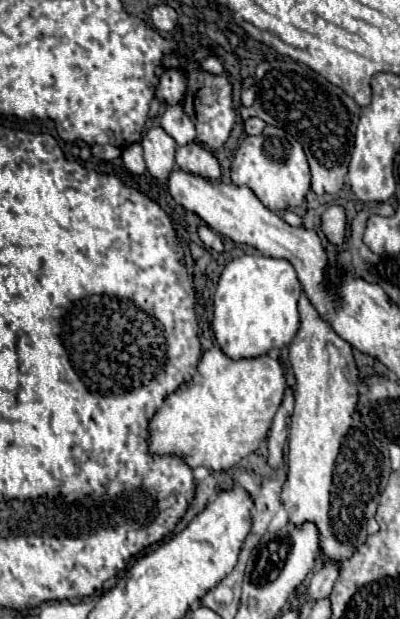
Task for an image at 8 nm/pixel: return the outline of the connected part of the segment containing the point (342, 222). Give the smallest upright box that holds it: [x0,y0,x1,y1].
[321,206,347,246]

